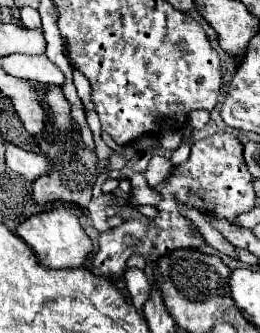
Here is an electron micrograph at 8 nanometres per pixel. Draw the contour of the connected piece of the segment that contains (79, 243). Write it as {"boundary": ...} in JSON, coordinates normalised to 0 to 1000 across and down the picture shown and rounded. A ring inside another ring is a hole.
{"boundary":[[[212,619],[135,649],[104,649],[65,673],[65,709],[88,715],[127,745],[150,787],[188,805],[304,805],[350,763],[350,715],[312,685],[296,649],[250,619]]]}

